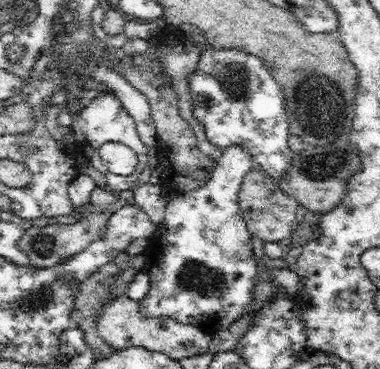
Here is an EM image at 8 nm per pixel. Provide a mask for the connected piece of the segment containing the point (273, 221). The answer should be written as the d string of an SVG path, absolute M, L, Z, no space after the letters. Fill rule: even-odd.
M257 164L244 175L241 190L238 191L240 215L244 218L248 231L253 237L258 237L264 242L278 242L291 237L296 227L294 219L298 204Z

